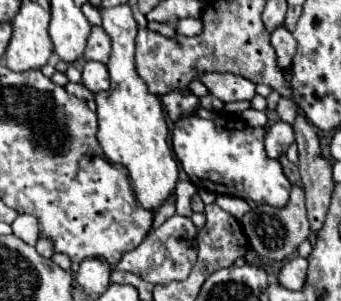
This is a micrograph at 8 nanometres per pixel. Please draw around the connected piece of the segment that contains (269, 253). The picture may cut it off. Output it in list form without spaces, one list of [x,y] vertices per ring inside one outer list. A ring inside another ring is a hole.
[[[293,186],[291,190],[291,200],[285,208],[273,208],[269,204],[257,204],[251,212],[247,212],[243,218],[241,218],[241,226],[243,226],[243,232],[249,240],[249,246],[263,258],[269,258],[269,260],[285,260],[289,258],[291,254],[297,252],[297,246],[307,240],[309,236],[309,222],[307,222],[307,216],[305,216],[305,194],[299,186]]]

